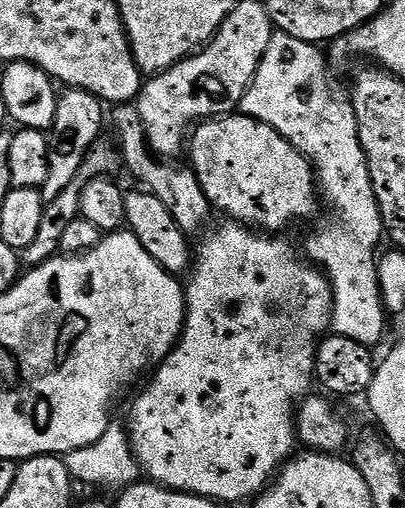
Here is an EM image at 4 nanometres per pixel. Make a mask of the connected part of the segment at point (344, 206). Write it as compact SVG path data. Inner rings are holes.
M282 32L272 33L269 48L241 100L238 113L253 120L261 120L261 124L269 124L269 128L281 132L281 136L285 136L285 140L289 140L289 144L293 144L293 148L297 148L297 152L304 154L311 163L318 189L326 205L327 202L331 205L331 218L324 220L323 227L316 234L308 236L305 254L314 265L326 273L331 282L331 330L349 340L357 340L357 344L375 348L387 330L387 318L389 319L379 287L377 261L377 255L380 253L379 241L384 241L385 238L381 208L373 192L373 176L369 176L369 164L365 148L361 148L355 113L350 101L343 99L342 102L335 95L335 90L331 87L331 78L327 75L327 62L319 50L322 49L318 45L297 40L297 36L289 36Z

